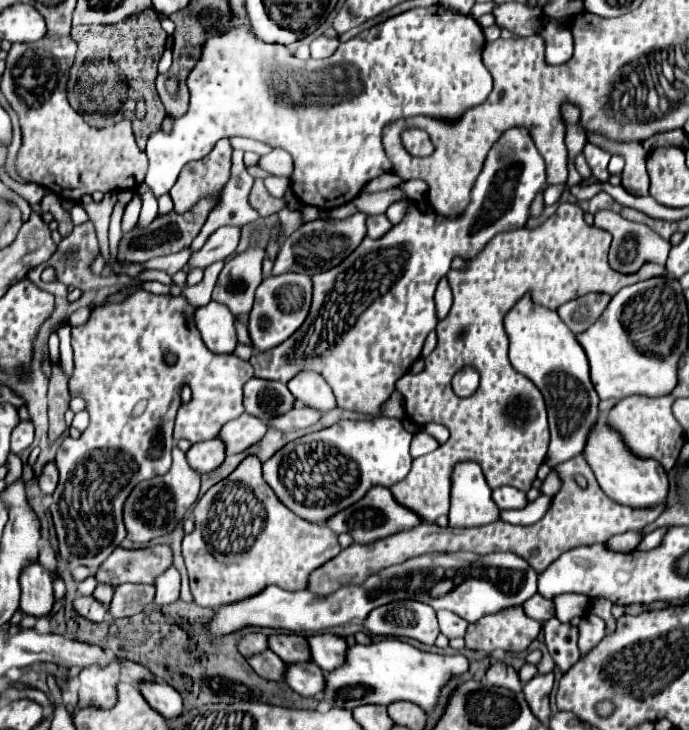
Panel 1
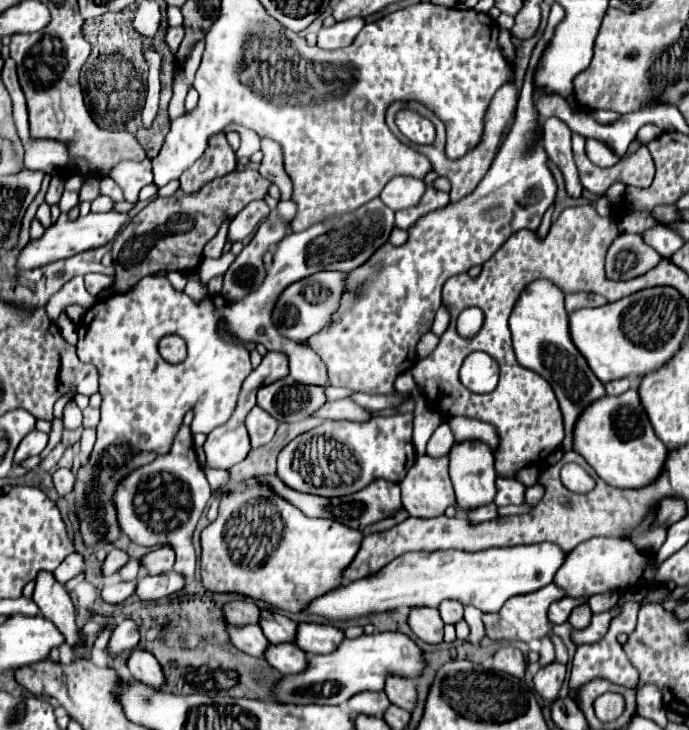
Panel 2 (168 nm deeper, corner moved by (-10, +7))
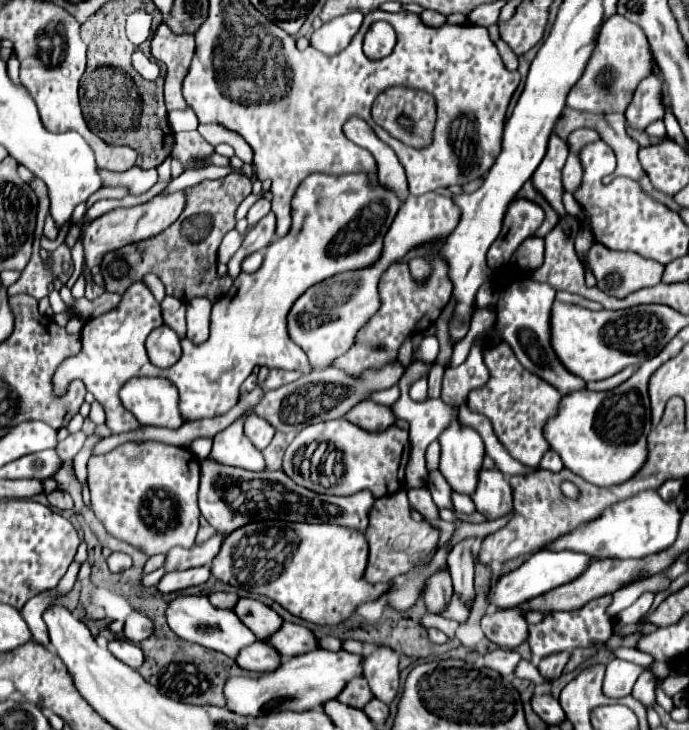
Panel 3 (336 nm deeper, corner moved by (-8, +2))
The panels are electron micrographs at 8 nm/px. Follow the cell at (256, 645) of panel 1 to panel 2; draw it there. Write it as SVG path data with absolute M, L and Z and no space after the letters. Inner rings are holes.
M232 601L224 607L226 619L234 627L246 627L246 625L258 625L260 623L260 609L254 601Z

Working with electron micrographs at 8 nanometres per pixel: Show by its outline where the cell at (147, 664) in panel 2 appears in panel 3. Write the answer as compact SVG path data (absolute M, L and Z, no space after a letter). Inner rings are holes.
M110 640L110 642L108 642L108 650L110 650L118 660L122 660L124 664L128 664L128 666L134 668L134 670L138 670L138 668L142 666L142 662L144 662L142 650L140 650L136 644L128 642L128 640Z

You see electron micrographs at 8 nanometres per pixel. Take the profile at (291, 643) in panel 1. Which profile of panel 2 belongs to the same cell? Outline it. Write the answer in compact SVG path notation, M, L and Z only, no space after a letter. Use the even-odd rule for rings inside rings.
M262 611L260 627L266 633L266 639L270 643L274 643L274 645L278 645L278 643L294 643L296 641L298 625L294 621L290 621L288 617L282 617L278 613Z

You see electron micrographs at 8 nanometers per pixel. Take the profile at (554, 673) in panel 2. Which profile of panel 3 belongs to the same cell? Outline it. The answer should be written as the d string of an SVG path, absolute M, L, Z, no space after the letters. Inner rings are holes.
M556 652L556 654L550 654L550 656L542 658L538 662L538 670L540 670L542 676L546 676L550 680L556 680L556 678L560 678L562 668L566 666L568 660L570 660L570 652Z

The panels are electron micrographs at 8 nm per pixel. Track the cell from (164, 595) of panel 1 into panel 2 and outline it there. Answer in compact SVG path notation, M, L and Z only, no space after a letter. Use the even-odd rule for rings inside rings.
M182 425L166 457L156 457L150 465L136 469L118 487L118 523L122 525L122 533L126 533L138 545L170 543L176 551L174 571L190 581L196 567L196 555L190 539L208 499L210 483L196 461L192 431L188 425Z

